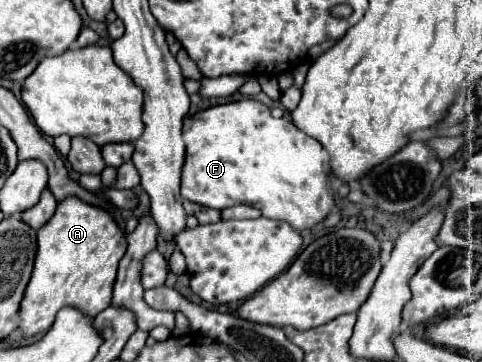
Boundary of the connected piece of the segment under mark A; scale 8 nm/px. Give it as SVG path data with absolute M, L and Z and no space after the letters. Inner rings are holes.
M75 196L63 200L53 218L39 230L35 268L21 300L19 330L31 338L45 334L61 308L73 306L85 316L95 318L111 304L117 264L127 250L127 240L113 216Z

